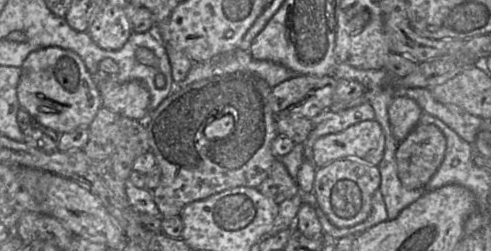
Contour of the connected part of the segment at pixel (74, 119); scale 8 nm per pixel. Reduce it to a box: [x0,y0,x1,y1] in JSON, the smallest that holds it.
[17,47,102,134]

